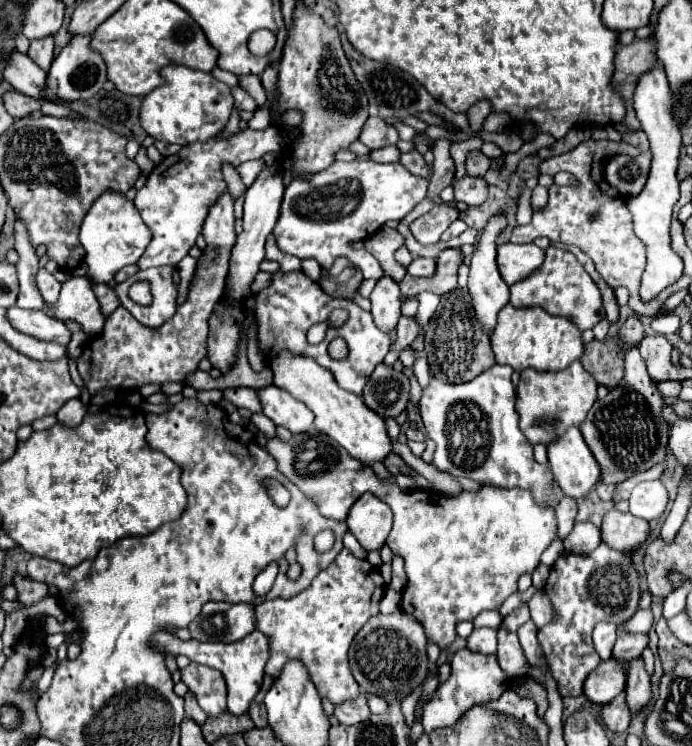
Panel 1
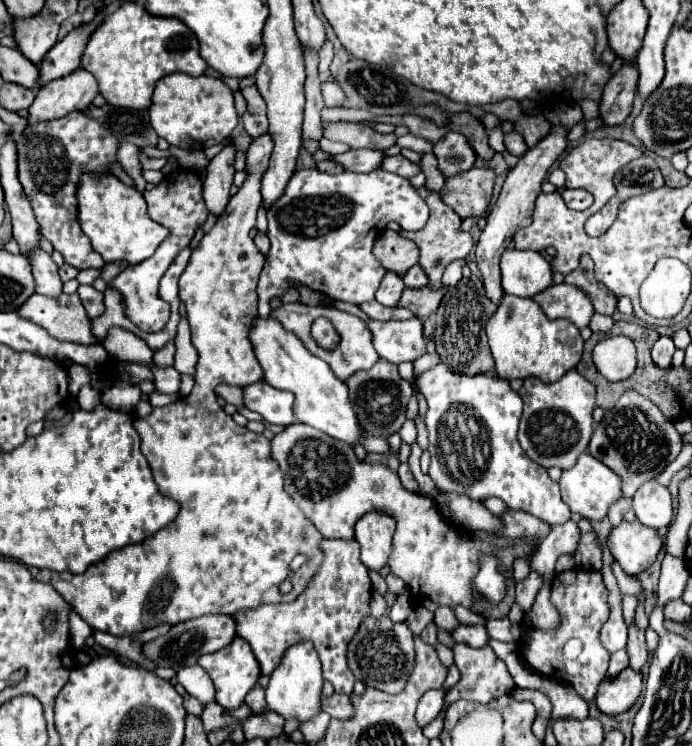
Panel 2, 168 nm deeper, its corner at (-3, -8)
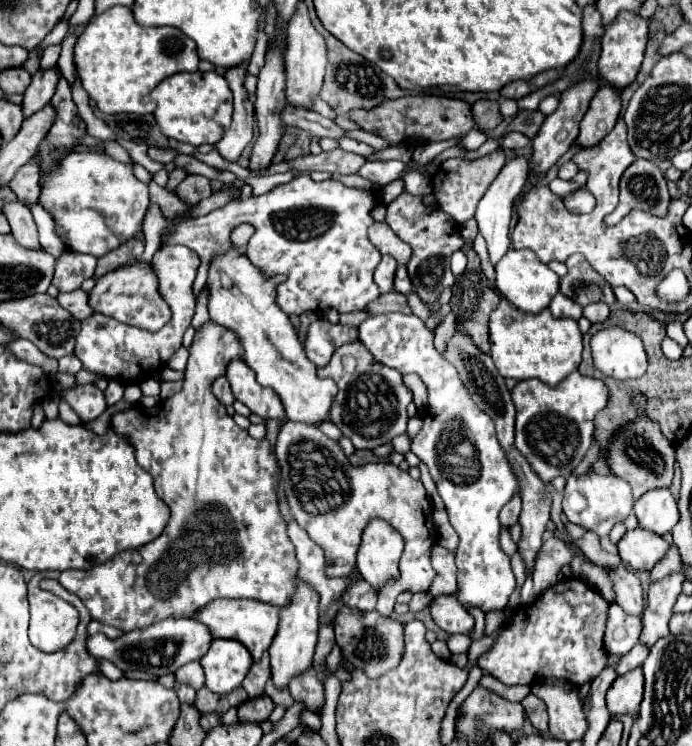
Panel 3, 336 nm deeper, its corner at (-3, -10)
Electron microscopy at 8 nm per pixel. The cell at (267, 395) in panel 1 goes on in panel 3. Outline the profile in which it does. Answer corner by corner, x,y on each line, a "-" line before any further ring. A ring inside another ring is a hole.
235,360
227,368
227,380
233,388
233,394
239,402
243,402
253,414
265,420
283,420
283,404
273,390
267,390
257,384
255,372
243,362

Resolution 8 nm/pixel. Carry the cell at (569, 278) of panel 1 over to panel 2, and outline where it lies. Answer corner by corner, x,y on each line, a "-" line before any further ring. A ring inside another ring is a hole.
553,284
551,288
533,296
533,300
551,320
571,320
579,330
589,326
589,320
595,312
591,300
587,300
587,294
569,284

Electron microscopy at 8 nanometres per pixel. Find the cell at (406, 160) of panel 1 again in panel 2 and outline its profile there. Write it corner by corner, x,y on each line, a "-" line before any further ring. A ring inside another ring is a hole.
401,154
399,156
387,156
387,160
383,160
383,164
379,168
387,170
387,172
393,172
393,174
399,174
403,178
411,178
411,176
415,176
419,172
419,166
411,164

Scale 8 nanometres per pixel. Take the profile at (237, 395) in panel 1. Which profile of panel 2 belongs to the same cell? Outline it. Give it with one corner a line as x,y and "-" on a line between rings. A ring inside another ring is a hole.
219,384
215,388
217,396
221,396
225,402
229,404
235,404
235,406
241,406
243,404
243,390
239,386
229,386
229,384

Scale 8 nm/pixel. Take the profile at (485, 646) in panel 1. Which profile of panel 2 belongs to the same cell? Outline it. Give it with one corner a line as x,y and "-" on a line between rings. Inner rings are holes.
459,624
451,632
451,636
453,636
455,642
463,642
463,644
467,644
471,648
483,648
483,646
487,646
487,638
489,638
485,626
481,626
481,624
473,624
473,626

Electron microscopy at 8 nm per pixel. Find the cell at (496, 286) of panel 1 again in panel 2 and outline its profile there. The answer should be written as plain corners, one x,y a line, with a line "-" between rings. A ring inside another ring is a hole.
553,124
551,132
547,134
547,138
543,138
539,144
535,144
535,148
529,148
517,162
517,166
513,170
509,170
507,180
503,184
503,190
497,198
497,202
493,204
489,216
487,216
487,226
477,242
477,264
479,270
483,274
483,284
487,290
487,296
499,304
503,298
503,288
501,288
501,272
499,272
499,258
503,254
505,248
511,246
511,240
515,236
517,230
525,228
527,224
531,224
531,216
533,216
533,208
535,208
535,198
541,194
541,184
551,168
551,164
565,152
567,148
567,130
561,124

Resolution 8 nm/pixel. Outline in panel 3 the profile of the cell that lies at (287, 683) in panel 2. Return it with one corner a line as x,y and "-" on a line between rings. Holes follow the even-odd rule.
297,578
297,588
291,598
291,602
283,608
281,614
281,626
275,636
275,642
271,644
269,656
271,656
271,670
273,670
273,684
277,690
283,690
289,686
289,682
303,672
307,672
313,666
313,654
317,644
317,594
303,584

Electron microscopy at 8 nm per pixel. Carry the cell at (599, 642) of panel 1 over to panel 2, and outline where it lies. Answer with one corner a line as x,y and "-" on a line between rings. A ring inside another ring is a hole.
603,542
603,580
605,580
607,590
609,590
611,616
605,622
605,626
601,628
601,642
609,652
617,652
617,650
623,650
627,644
627,624
623,620
623,610
621,610
623,594
617,586
613,572
611,572
611,562
613,562
613,556
609,554
609,550

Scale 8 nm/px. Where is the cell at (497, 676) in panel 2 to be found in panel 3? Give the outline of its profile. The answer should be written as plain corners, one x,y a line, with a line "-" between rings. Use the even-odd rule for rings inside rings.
453,634
453,636
449,636
447,646
449,646
451,654
467,654
467,650
469,650
469,646
471,646
471,638
469,638
469,636

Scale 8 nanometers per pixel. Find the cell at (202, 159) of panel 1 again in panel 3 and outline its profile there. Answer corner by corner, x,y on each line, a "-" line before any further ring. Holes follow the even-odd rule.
133,262
129,266
107,272
89,292
89,302
95,312
113,316
123,324
137,326
149,332
161,330
171,320
171,308
159,294
159,280
155,276
155,270
151,268
151,262

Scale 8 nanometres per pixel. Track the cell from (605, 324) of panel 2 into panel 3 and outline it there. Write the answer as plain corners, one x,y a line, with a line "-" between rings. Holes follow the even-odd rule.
591,304
591,306
583,308
583,316
587,320
591,320
593,324
595,322
605,322
609,318
609,314
611,314
611,308
607,304

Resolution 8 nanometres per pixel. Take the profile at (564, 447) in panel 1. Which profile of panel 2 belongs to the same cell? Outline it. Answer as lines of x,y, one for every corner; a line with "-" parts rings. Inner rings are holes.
581,454
577,464
571,470
565,470
561,476
561,496
563,502
569,506
571,512
577,512
579,516
591,520
591,522
599,522
607,516
609,506
613,502
617,502
619,498
623,498
621,494
621,480
615,472
611,472
611,468
607,468
603,462
595,460
591,454

